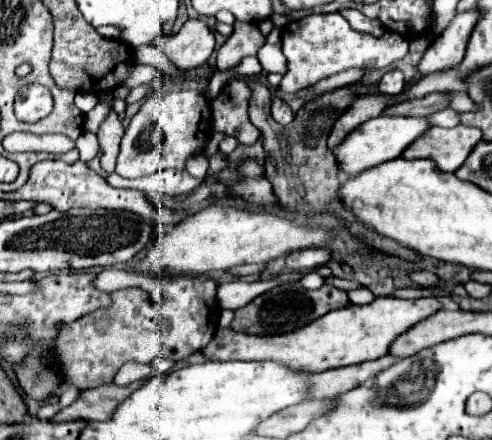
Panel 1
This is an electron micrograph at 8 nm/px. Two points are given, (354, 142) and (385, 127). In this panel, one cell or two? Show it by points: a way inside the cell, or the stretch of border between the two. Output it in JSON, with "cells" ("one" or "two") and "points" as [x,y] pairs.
{"cells":"one","points":[[371,138]]}

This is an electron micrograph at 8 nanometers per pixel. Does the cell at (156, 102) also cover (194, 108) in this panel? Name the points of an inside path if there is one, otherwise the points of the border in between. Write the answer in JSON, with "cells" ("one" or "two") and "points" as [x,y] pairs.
{"cells":"one","points":[[178,116]]}

